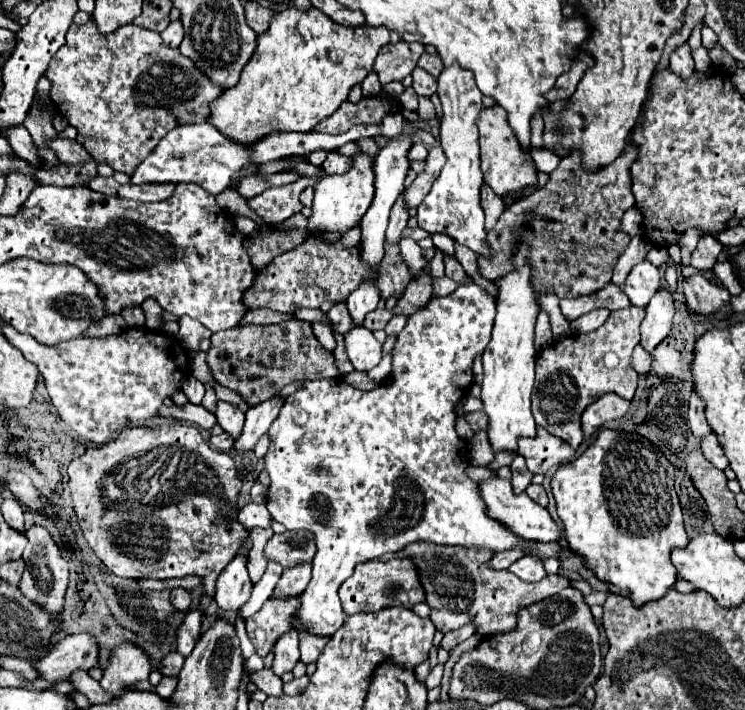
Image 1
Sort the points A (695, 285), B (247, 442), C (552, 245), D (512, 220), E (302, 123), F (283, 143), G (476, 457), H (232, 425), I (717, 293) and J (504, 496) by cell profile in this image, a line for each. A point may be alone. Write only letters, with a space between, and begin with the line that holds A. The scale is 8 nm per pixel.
A I
B
C D
E
F
G
H
J

